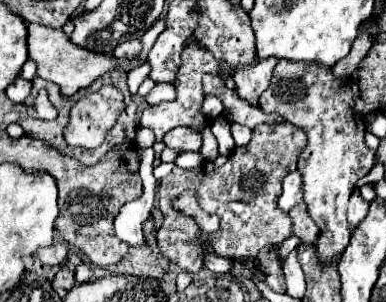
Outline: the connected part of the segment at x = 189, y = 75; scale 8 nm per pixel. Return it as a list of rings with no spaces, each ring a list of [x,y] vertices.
[[[193,43],[191,47],[185,47],[183,53],[181,53],[181,67],[179,67],[179,73],[177,73],[177,81],[173,83],[177,87],[177,99],[171,101],[171,103],[159,103],[159,105],[147,107],[141,115],[141,127],[149,127],[155,133],[155,139],[161,141],[163,135],[167,131],[171,131],[173,127],[187,125],[187,127],[193,127],[193,129],[199,131],[205,125],[209,125],[211,121],[201,113],[201,103],[205,99],[203,87],[201,87],[201,77],[205,73],[215,73],[215,75],[219,73],[217,59],[199,43]]]

